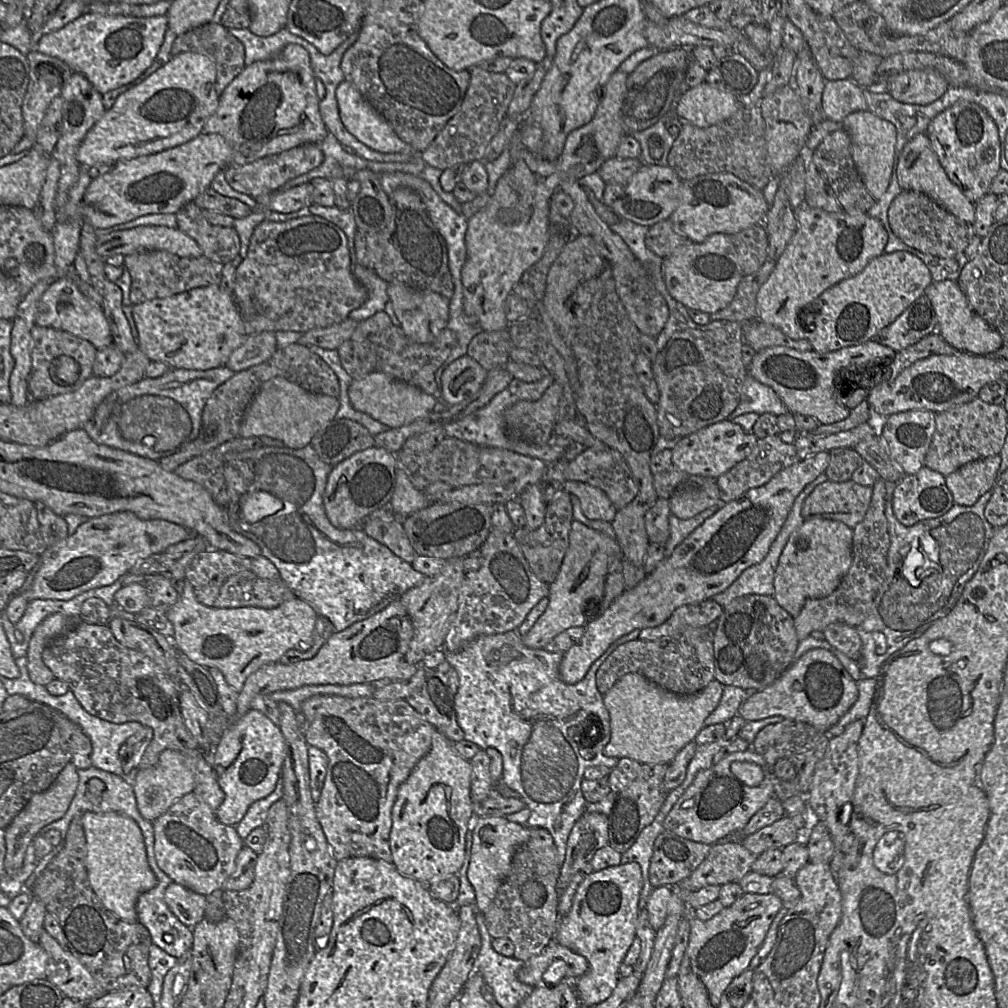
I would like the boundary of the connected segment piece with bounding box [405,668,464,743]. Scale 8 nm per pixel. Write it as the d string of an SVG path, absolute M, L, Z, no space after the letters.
M436 668L428 670L422 683L405 699L451 742L464 739L464 732L457 723L454 695L446 673Z

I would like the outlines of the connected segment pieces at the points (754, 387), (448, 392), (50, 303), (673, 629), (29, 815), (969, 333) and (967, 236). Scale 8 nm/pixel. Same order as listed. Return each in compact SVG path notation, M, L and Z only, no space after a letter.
M747 373L739 403L727 419L732 421L735 417L745 413L757 413L758 415L771 413L779 416L790 412L769 386Z
M468 355L452 362L441 377L441 398L449 405L459 404L481 389L488 371Z
M68 276L55 279L42 294L35 318L37 326L68 332L92 343L97 350L113 344L108 321L101 305L91 302Z
M712 599L685 605L676 609L661 625L640 630L638 639L654 641L662 637L678 636L690 627L707 627L717 621L722 612L723 607Z
M68 763L54 783L47 790L35 794L5 828L6 856L4 868L9 875L16 875L21 871L26 850L39 831L64 817L75 796L78 783L78 769L72 763Z
M933 281L925 289L924 294L928 296L935 310L937 332L957 350L972 355L987 355L1003 346L1003 339L999 332L972 310L957 281Z
M903 191L891 202L887 211L892 233L907 246L939 258L949 258L966 250L974 236L973 225L958 219L927 195Z

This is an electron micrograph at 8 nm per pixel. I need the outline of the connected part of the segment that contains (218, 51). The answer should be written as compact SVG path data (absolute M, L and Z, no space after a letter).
M210 22L179 35L171 57L185 52L208 56L216 66L216 91L220 96L246 67L244 45L219 23Z

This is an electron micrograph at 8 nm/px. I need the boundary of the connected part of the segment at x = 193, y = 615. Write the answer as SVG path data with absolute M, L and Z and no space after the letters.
M186 578L183 591L177 602L168 610L167 617L174 626L172 641L177 649L203 667L219 669L227 683L239 692L250 674L265 665L279 662L289 649L309 649L313 644L313 631L318 614L308 602L299 597L285 601L275 608L206 606L196 599L195 588Z

